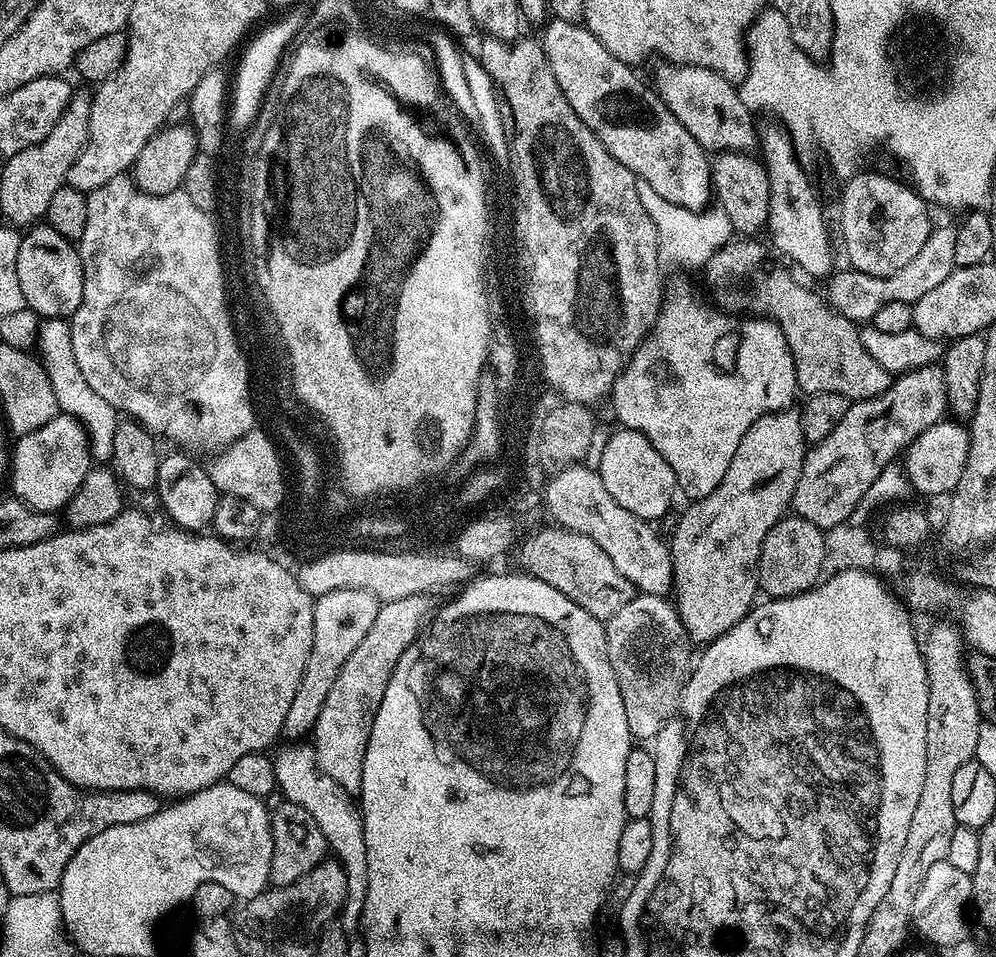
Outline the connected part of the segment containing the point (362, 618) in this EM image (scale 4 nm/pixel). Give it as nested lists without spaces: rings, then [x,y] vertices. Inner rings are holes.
[[[330,590],[330,594],[315,597],[314,642],[290,708],[322,708],[330,689],[334,687],[334,678],[338,678],[338,670],[342,670],[342,662],[354,654],[362,638],[366,638],[370,626],[374,626],[381,603],[378,597],[366,590]]]

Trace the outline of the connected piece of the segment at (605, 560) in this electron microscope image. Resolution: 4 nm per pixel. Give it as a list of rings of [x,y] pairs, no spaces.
[[[551,526],[532,532],[520,544],[520,564],[529,576],[536,576],[542,582],[554,586],[570,602],[582,606],[594,618],[607,622],[611,616],[618,614],[626,602],[638,594],[637,588],[629,578],[624,578],[621,571],[614,566],[610,557],[594,539],[586,534],[571,532],[570,529]]]

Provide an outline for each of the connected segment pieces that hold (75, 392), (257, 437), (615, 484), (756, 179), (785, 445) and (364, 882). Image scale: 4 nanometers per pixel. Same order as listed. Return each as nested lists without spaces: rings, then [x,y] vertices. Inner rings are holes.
[[[48,318],[39,325],[38,359],[49,375],[59,411],[65,416],[73,416],[86,430],[88,442],[92,445],[93,461],[111,461],[118,413],[114,406],[110,406],[110,402],[106,402],[106,398],[100,397],[86,383],[86,377],[78,366],[78,358],[74,358],[72,326],[67,319]]]
[[[264,430],[247,432],[219,453],[220,456],[210,464],[208,473],[214,482],[217,493],[246,498],[258,506],[261,514],[279,509],[285,502],[286,464],[271,437]]]
[[[623,426],[617,429],[617,432],[613,431],[609,435],[598,461],[603,485],[610,493],[610,498],[623,509],[630,510],[644,520],[658,522],[667,514],[672,499],[678,496],[674,470],[666,466],[666,458],[654,450],[654,446],[641,432]]]
[[[717,152],[711,157],[712,191],[715,203],[726,214],[733,233],[752,238],[768,227],[770,178],[755,155],[742,152]]]
[[[789,406],[782,412],[771,412],[758,418],[758,422],[746,430],[746,438],[738,442],[738,450],[734,450],[734,458],[730,458],[730,466],[726,474],[722,474],[722,482],[718,482],[714,491],[701,500],[693,500],[687,505],[689,508],[681,514],[672,532],[674,607],[693,645],[711,644],[742,622],[757,603],[762,542],[766,542],[766,534],[770,534],[772,527],[791,509],[794,490],[804,465],[806,441],[802,430],[803,418],[794,409]]]
[[[304,742],[288,743],[292,744],[286,745],[273,757],[277,789],[285,799],[309,811],[310,816],[322,830],[331,853],[342,864],[346,874],[346,898],[338,918],[343,921],[343,924],[340,925],[341,931],[348,936],[355,935],[360,928],[366,894],[369,890],[369,864],[364,817],[355,797],[317,766],[313,745],[306,742],[305,744],[300,744]]]

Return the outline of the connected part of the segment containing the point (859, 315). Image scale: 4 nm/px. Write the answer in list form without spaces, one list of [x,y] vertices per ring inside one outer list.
[[[933,227],[932,232],[926,238],[926,246],[917,248],[914,258],[910,258],[910,262],[906,262],[906,266],[902,266],[902,270],[897,272],[873,274],[855,270],[837,271],[827,281],[829,284],[826,300],[836,311],[853,322],[872,321],[874,314],[878,314],[878,310],[882,310],[882,306],[887,306],[889,302],[906,302],[913,305],[918,298],[922,298],[922,294],[927,294],[929,290],[934,290],[934,286],[939,286],[956,267],[954,262],[955,237],[955,227]]]

